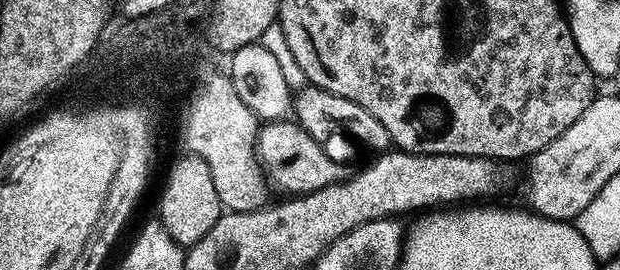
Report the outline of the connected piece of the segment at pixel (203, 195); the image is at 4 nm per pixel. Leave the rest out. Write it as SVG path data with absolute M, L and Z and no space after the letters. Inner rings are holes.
M186 153L169 170L165 178L165 191L161 194L161 215L159 221L165 226L174 241L182 248L194 246L219 220L223 207L219 200L219 192L215 192L213 169L205 163L204 158L196 154Z

